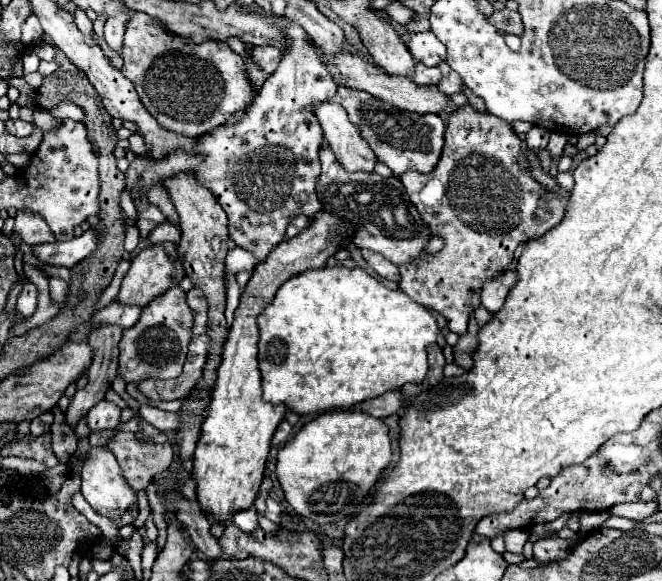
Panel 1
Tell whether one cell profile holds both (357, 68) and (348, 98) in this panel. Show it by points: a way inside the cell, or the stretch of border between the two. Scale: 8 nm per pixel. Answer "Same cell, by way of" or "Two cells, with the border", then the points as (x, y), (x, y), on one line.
Two cells, with the border (339, 86), (343, 85), (366, 91), (366, 93), (370, 93), (376, 99), (385, 101), (392, 105), (392, 107), (397, 107), (402, 111)

